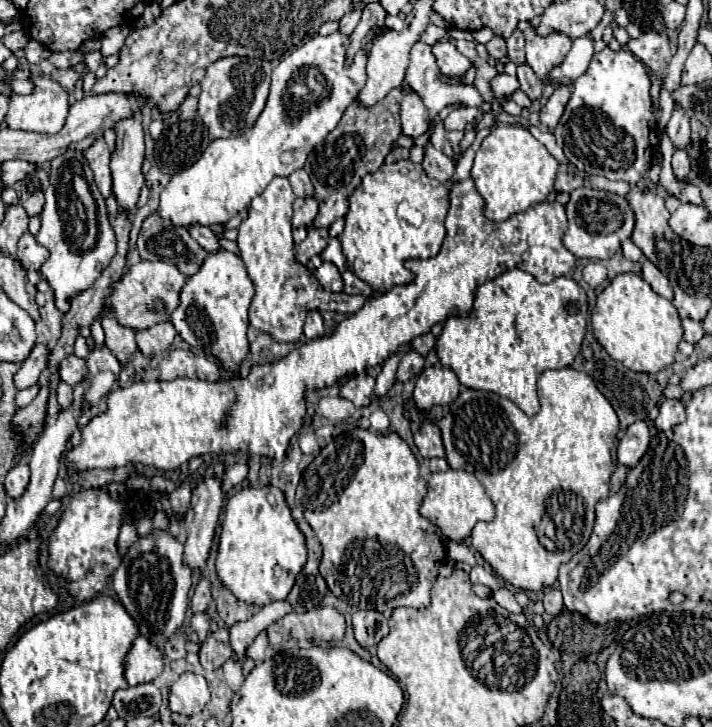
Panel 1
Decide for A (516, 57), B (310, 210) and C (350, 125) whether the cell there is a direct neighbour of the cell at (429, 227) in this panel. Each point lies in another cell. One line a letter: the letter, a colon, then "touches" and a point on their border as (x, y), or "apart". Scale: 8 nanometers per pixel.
A: apart
B: apart
C: touches (357, 186)

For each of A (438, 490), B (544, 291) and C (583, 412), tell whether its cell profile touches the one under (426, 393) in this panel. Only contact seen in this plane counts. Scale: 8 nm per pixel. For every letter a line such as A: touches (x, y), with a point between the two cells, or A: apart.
A: apart
B: touches (453, 372)
C: touches (456, 398)

